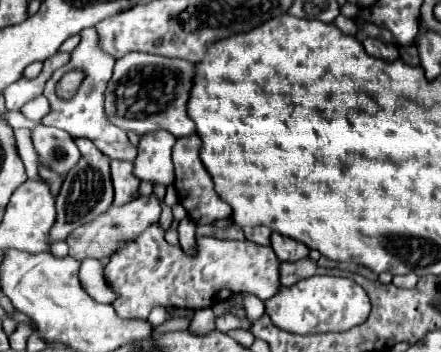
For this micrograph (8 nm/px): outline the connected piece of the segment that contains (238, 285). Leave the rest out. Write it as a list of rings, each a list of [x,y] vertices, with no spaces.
[[[159,224],[149,226],[131,246],[123,246],[119,254],[113,254],[105,266],[107,280],[119,294],[113,308],[123,320],[147,320],[153,306],[177,306],[177,308],[211,308],[229,300],[235,294],[247,292],[261,302],[273,298],[279,288],[279,260],[271,246],[261,246],[249,240],[219,240],[197,238],[197,256],[187,256],[181,246],[171,246],[163,238]]]

